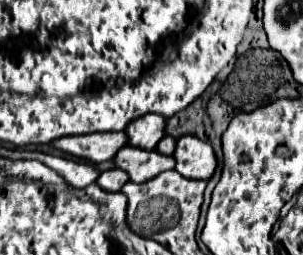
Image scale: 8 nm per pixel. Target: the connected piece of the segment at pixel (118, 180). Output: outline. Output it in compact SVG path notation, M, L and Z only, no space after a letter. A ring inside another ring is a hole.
M110 169L100 173L100 177L96 179L96 183L104 189L104 191L120 191L122 185L128 181L128 175L122 169Z

